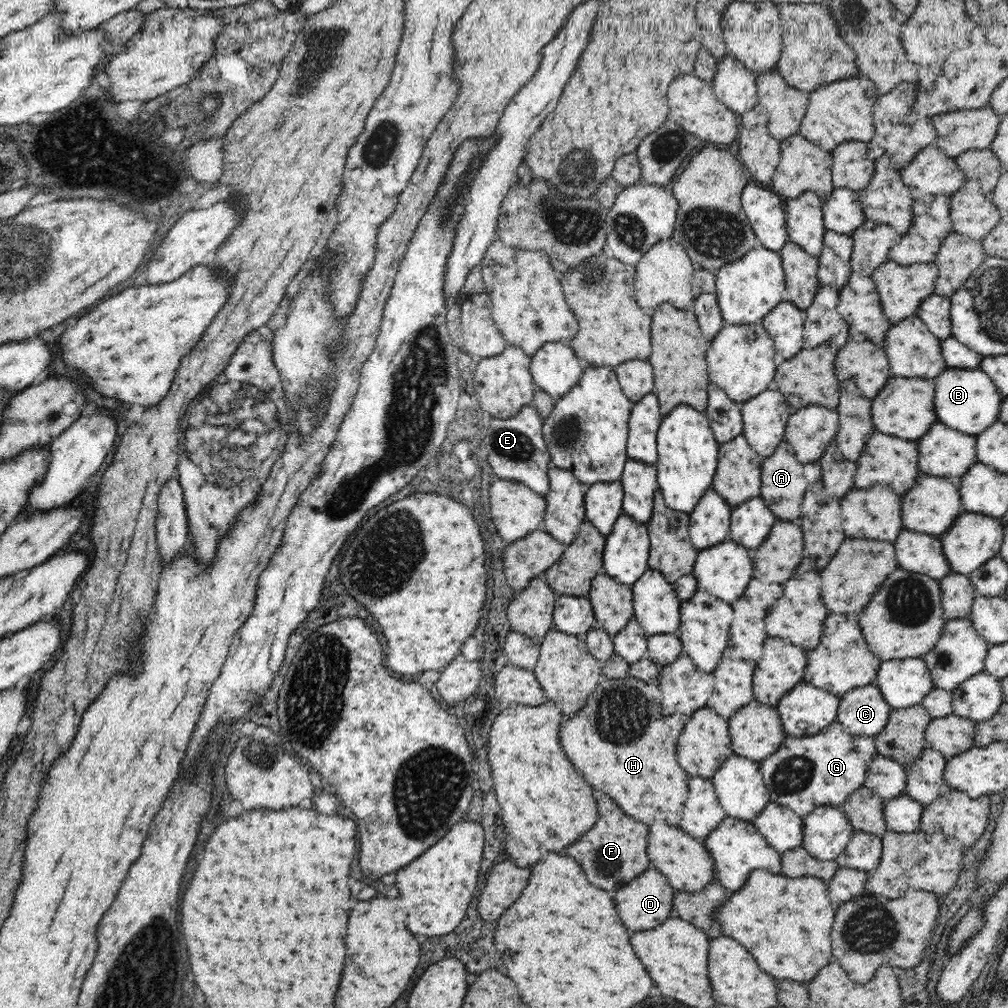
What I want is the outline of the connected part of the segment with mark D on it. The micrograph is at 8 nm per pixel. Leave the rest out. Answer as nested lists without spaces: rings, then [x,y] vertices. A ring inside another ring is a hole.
[[[656,867],[644,871],[640,876],[628,882],[624,888],[618,890],[616,896],[616,908],[618,914],[622,918],[622,922],[626,924],[626,928],[634,934],[634,932],[642,932],[642,930],[652,930],[659,927],[667,918],[673,916],[673,898],[675,889],[668,882],[668,879]]]

